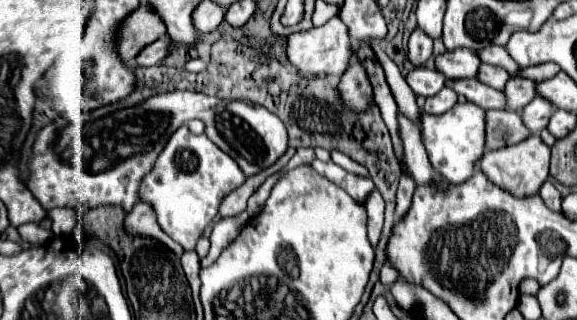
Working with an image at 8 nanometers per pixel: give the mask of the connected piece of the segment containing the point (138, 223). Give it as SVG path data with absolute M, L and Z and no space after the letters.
M136 203L132 207L132 211L126 213L126 219L124 219L124 231L134 237L134 235L140 235L140 237L152 237L156 241L160 241L162 245L166 245L168 249L172 249L172 253L176 255L182 255L182 247L172 241L158 225L156 225L156 215L154 215L154 209L146 203Z

